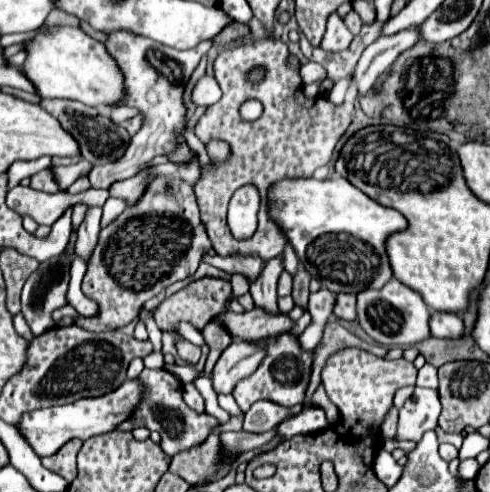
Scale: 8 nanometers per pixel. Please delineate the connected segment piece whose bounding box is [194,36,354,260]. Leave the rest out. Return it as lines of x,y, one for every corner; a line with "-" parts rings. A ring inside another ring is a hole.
270,36
266,40
256,40
232,50
224,50
214,62
214,72
222,88
222,98
216,104
208,106
194,132
204,144
210,138
226,140
232,148
232,156
226,162
214,162
214,170
200,176
200,182
194,184
194,192
200,204
202,222
206,224
208,236
218,256
250,254
268,260
282,254
286,244
284,232
280,232
280,224
276,224
272,216
268,216
268,188
280,180
310,178
320,166
328,164
334,146
344,136
354,118
354,104
350,102
334,108
324,96
304,98
300,74
286,64
286,56
288,46
282,40
-
252,66
266,68
264,80
256,84
246,80
246,72
-
248,98
256,98
264,104
264,114
254,122
244,122
238,114
240,104
-
248,182
254,182
262,196
258,230
248,240
236,240
226,224
226,210
234,190

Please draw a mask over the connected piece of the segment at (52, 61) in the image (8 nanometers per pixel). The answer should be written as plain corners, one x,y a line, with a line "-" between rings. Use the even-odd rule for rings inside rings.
56,26
34,36
32,42
28,42
28,58
22,68
36,86
40,98
68,98
98,108
120,104
126,96
124,74
106,46
84,34
80,28

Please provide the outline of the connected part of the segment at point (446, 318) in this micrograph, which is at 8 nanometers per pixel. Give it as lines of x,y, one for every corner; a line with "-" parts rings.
432,312
430,330
432,330
434,338
452,338
452,340
458,340
464,334
464,322
462,322
462,318
458,314

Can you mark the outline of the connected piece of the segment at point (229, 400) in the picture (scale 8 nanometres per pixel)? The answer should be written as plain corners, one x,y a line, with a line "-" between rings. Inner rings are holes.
218,396
218,404
220,404
220,408
224,408
230,416
242,416
242,412
240,412
240,408
238,408
238,404
236,404
236,400
232,398
232,396

